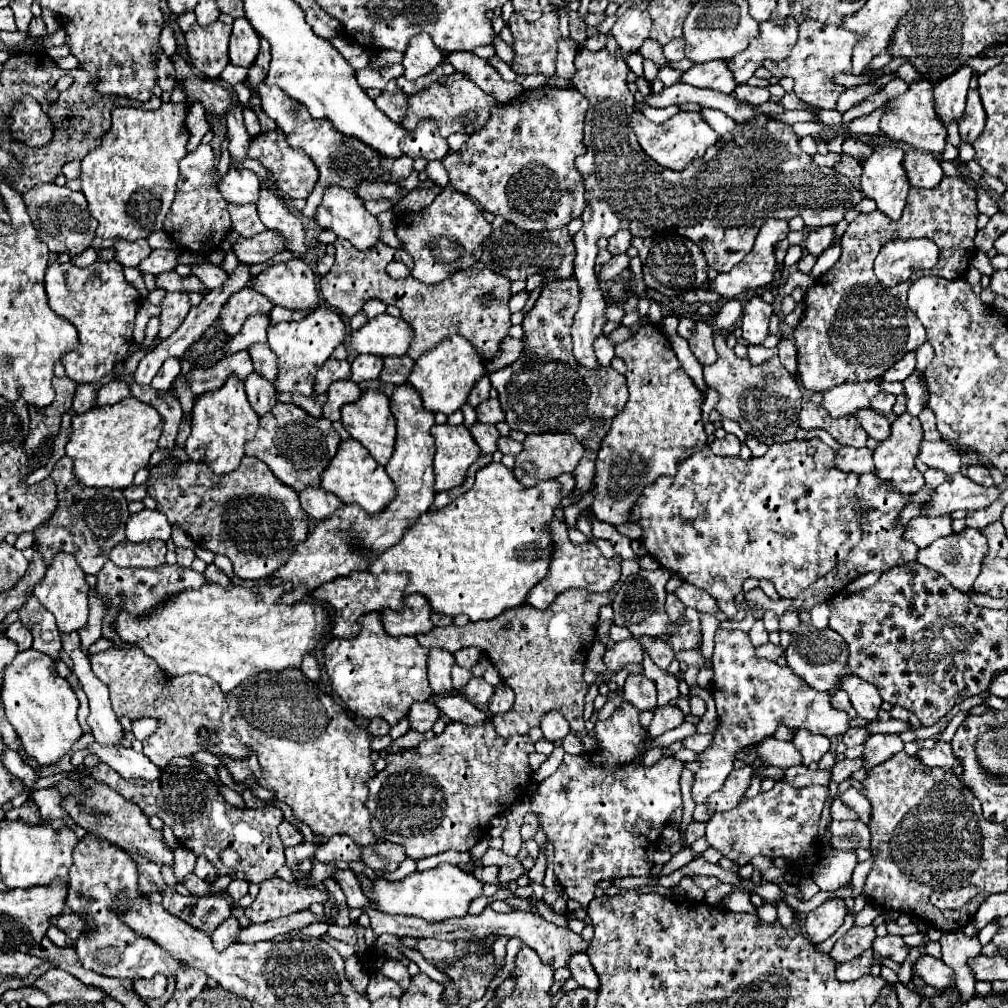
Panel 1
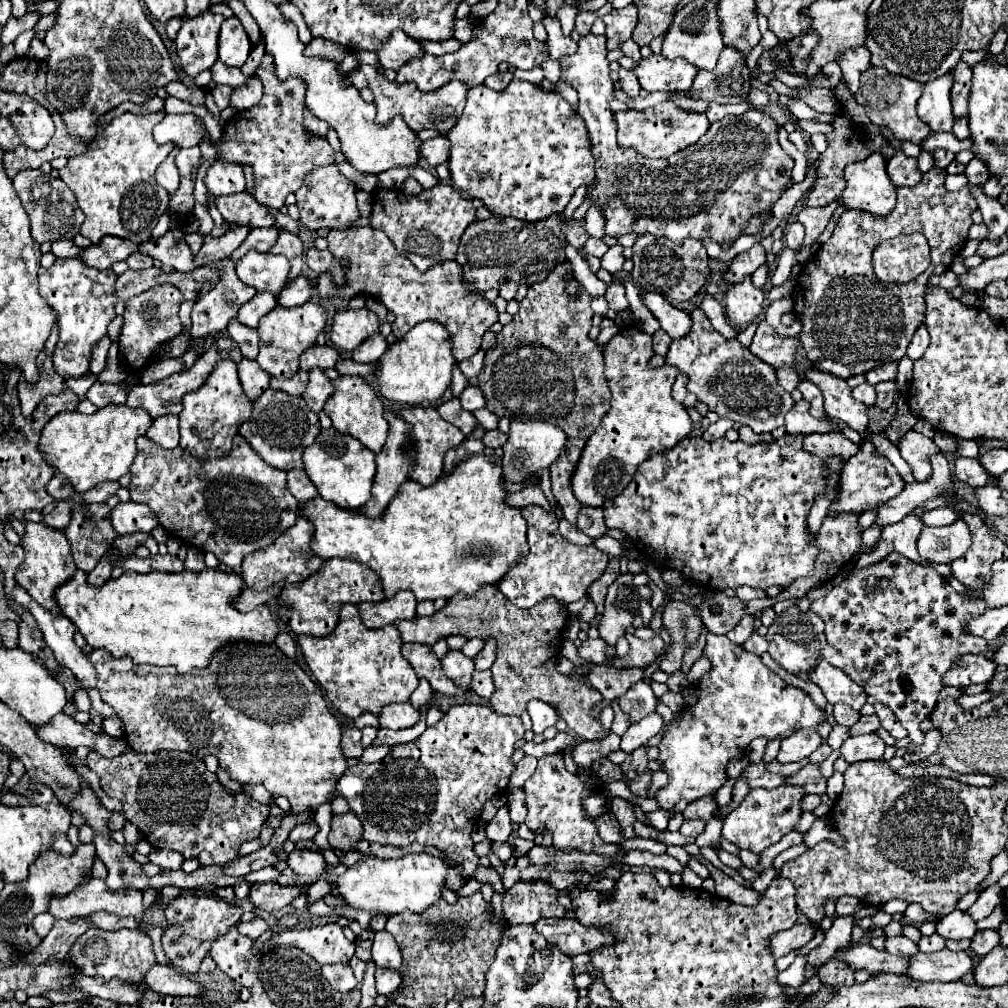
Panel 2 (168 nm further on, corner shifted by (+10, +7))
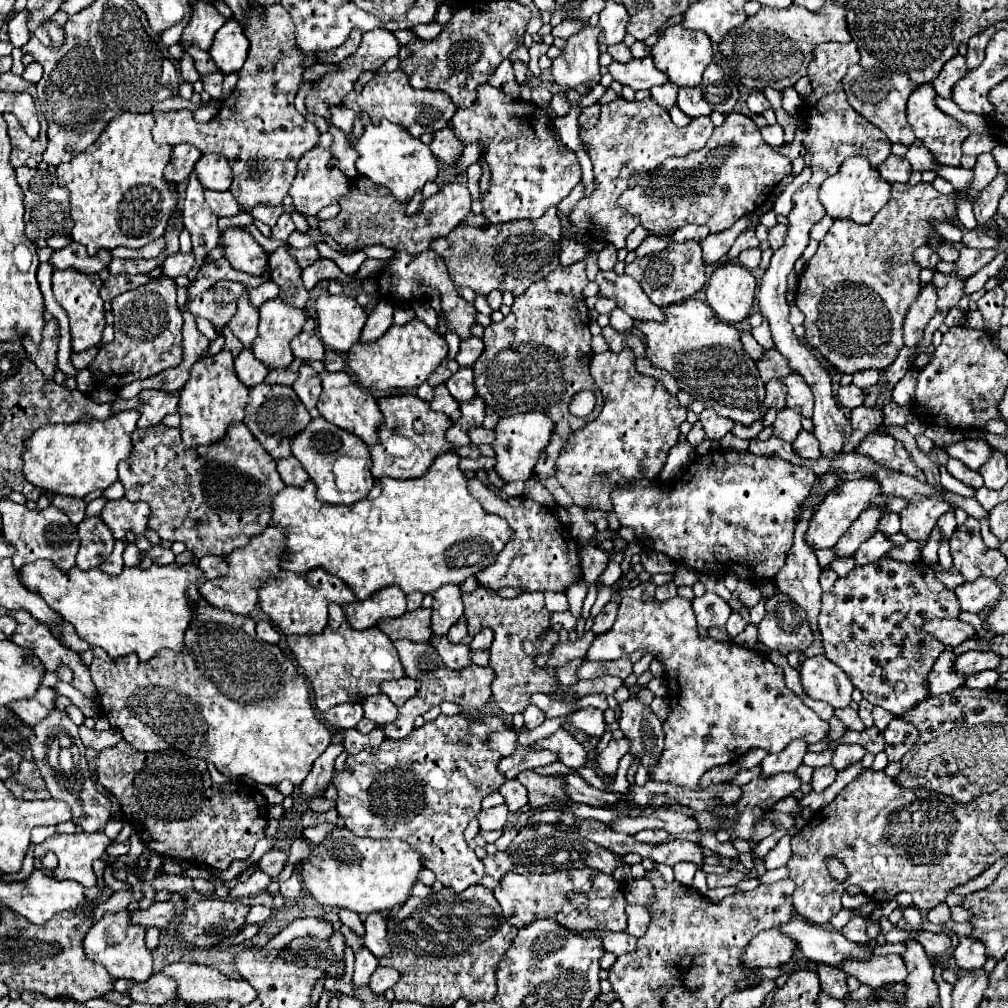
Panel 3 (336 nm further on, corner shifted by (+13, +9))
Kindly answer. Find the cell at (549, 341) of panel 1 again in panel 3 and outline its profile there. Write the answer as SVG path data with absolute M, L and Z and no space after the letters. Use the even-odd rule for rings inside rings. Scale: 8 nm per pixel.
M579 260L573 266L557 266L549 276L529 286L529 290L515 298L511 312L499 322L489 324L483 334L485 350L473 364L475 390L499 416L511 416L519 412L541 412L555 422L549 444L539 456L535 474L539 478L551 478L557 454L567 442L567 436L591 420L597 418L603 398L595 392L597 406L587 418L569 414L567 406L579 390L593 390L593 378L589 374L591 332L589 332L589 308L581 294L587 284L585 262Z

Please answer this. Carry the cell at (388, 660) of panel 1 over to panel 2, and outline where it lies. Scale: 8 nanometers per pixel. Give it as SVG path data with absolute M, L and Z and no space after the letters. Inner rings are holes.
M344 604L336 630L330 636L298 636L304 660L324 690L328 702L350 718L364 712L378 716L386 704L408 702L418 686L418 676L402 656L402 640L398 628L384 626L370 630L364 626L356 604Z

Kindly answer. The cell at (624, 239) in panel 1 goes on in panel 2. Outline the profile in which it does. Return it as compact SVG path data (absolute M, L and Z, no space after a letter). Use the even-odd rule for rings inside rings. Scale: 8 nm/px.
M588 238L588 242L586 242L586 252L592 254L592 256L596 256L596 258L604 256L608 248L610 248L610 246L608 246L602 238Z

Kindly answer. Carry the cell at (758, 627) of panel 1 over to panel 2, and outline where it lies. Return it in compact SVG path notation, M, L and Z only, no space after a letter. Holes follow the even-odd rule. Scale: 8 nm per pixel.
M744 616L740 620L740 624L728 632L728 638L734 642L734 644L744 644L750 636L754 634L754 618L752 616Z

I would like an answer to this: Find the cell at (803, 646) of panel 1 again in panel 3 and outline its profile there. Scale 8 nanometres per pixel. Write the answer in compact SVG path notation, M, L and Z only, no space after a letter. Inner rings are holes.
M777 592L765 600L765 618L757 628L759 642L783 656L789 652L805 652L813 642L805 612L785 592Z

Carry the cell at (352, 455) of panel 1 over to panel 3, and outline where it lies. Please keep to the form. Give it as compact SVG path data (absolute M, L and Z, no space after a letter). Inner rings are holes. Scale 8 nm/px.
M321 416L313 418L309 426L291 440L291 452L309 472L309 478L315 482L317 498L321 502L353 504L357 500L363 500L375 484L375 478L369 472L371 454L369 454L367 444L361 442L361 438L357 438L355 434L349 434L329 424Z

